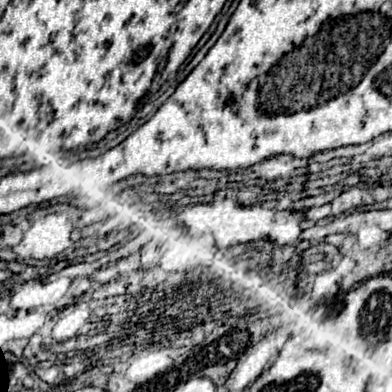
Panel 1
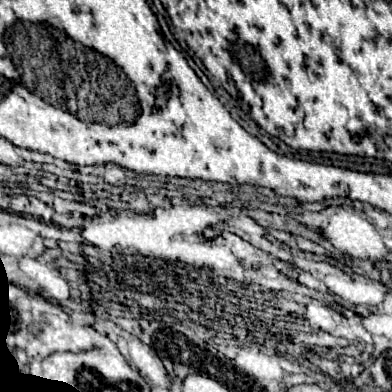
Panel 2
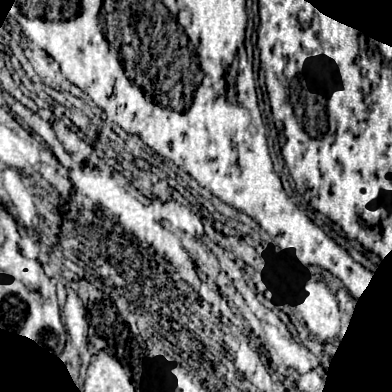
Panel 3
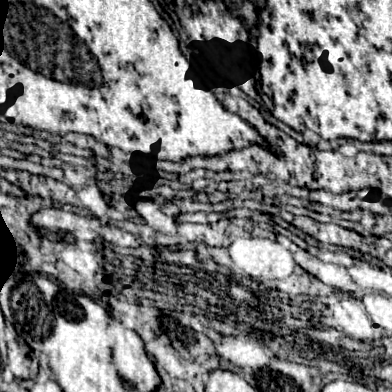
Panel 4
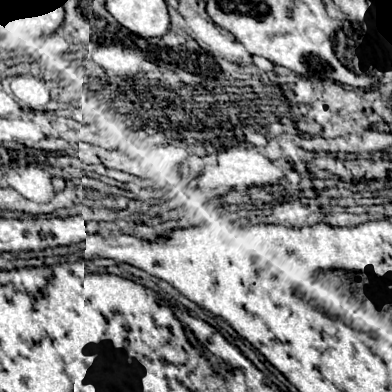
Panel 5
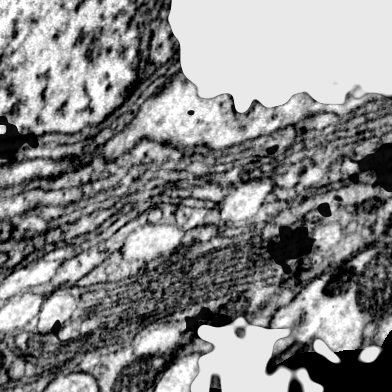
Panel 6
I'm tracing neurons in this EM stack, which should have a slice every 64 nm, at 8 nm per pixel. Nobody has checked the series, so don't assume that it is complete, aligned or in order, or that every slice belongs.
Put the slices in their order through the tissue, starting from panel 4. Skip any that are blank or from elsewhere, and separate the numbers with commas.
4, 6, 5, 1, 2, 3

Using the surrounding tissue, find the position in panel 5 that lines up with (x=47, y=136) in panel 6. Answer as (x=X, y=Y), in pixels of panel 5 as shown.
(x=71, y=263)

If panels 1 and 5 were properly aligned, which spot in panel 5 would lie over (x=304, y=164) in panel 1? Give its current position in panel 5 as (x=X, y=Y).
(x=317, y=210)

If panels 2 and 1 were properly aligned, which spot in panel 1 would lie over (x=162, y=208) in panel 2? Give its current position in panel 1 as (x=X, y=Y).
(x=222, y=205)

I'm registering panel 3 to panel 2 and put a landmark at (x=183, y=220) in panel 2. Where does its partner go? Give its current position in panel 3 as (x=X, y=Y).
(x=173, y=212)

